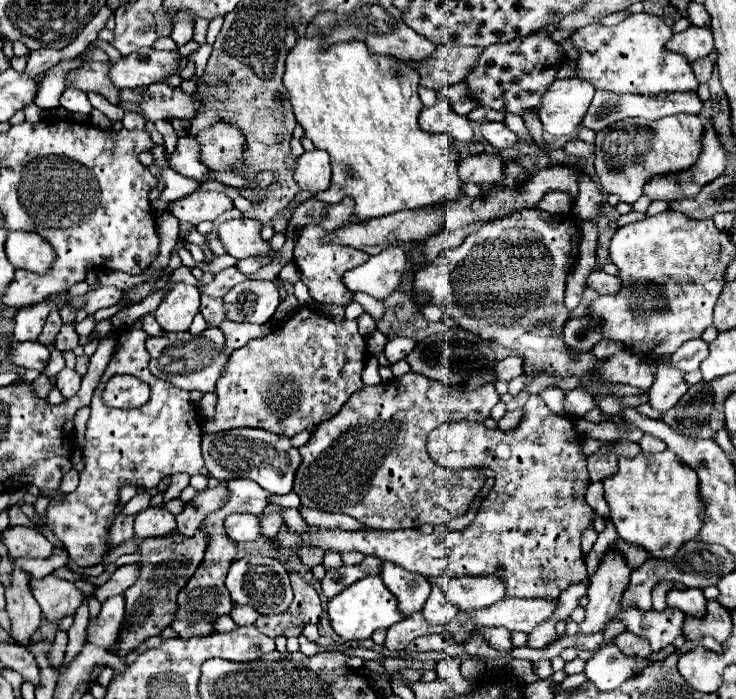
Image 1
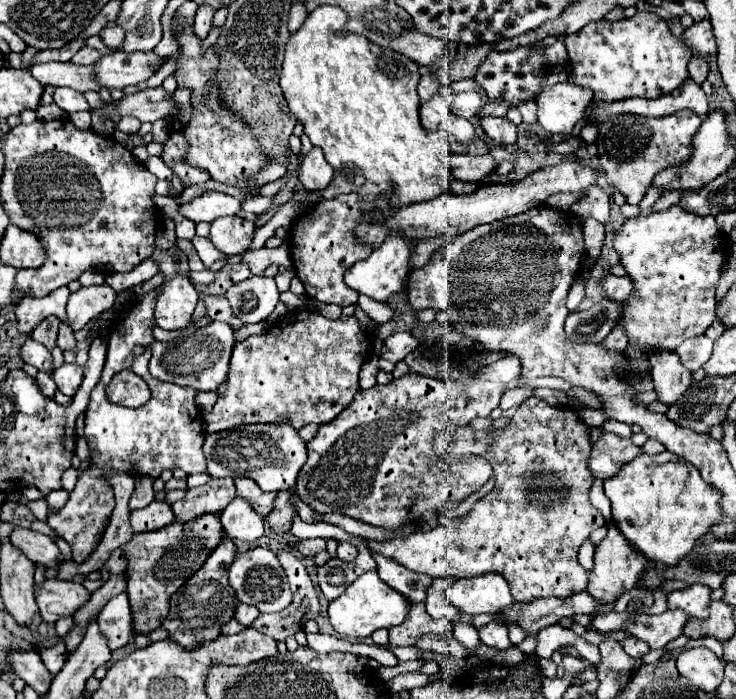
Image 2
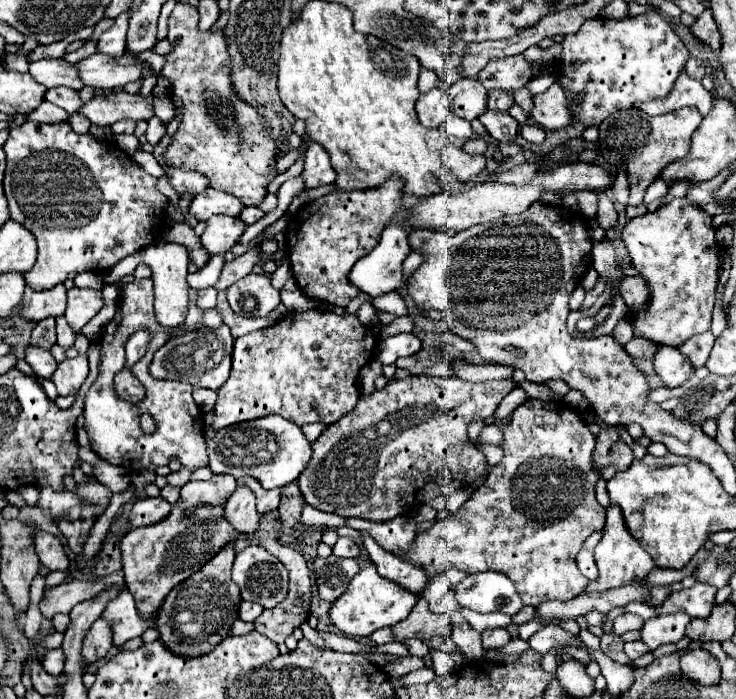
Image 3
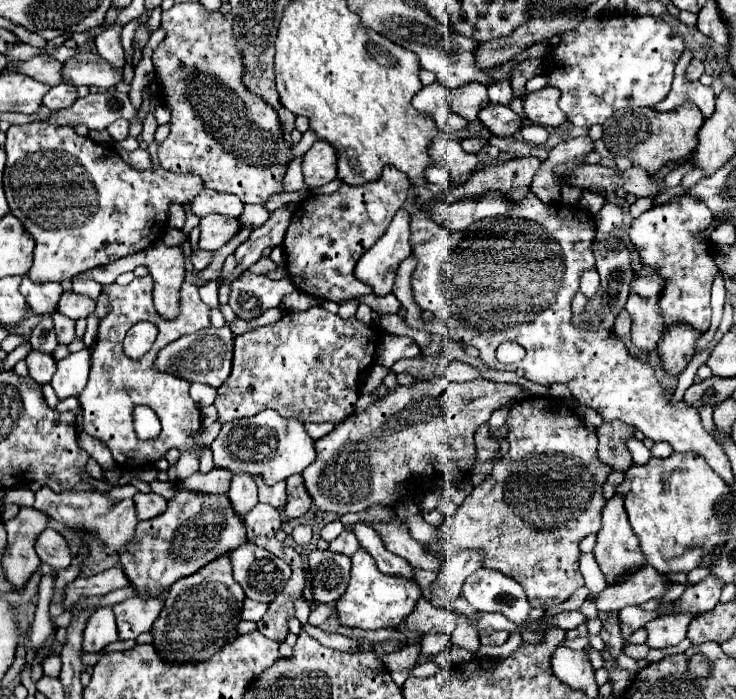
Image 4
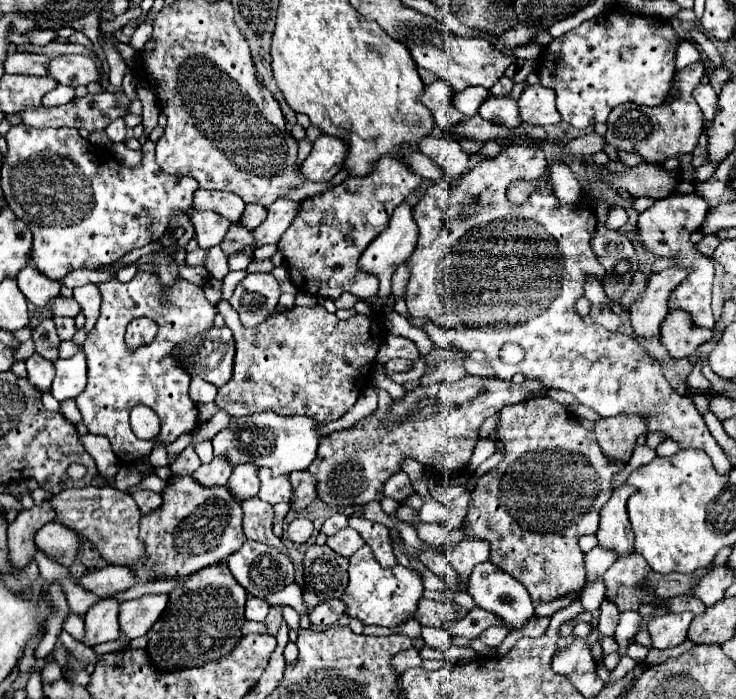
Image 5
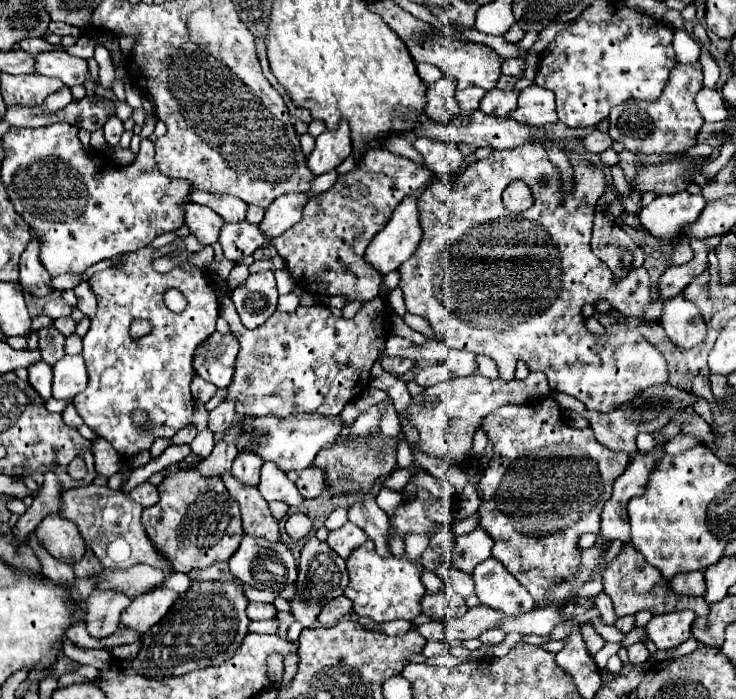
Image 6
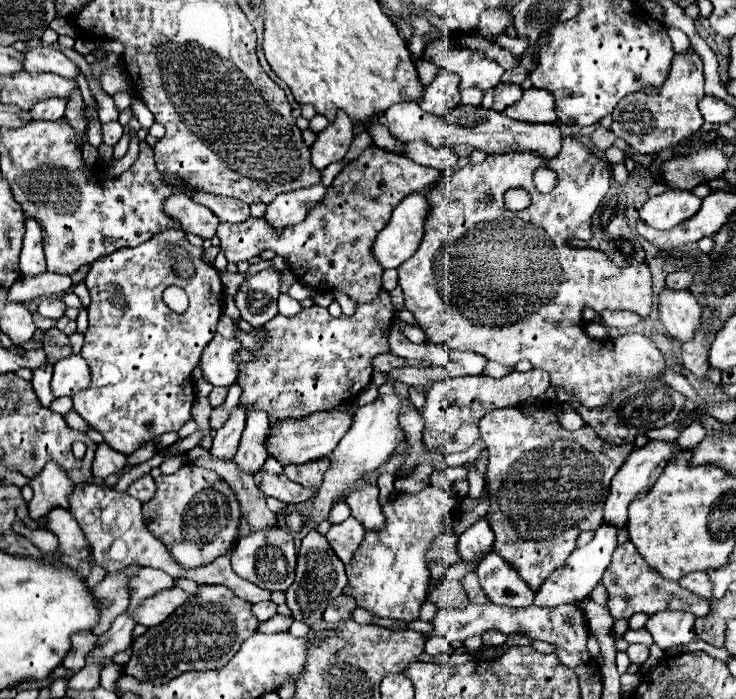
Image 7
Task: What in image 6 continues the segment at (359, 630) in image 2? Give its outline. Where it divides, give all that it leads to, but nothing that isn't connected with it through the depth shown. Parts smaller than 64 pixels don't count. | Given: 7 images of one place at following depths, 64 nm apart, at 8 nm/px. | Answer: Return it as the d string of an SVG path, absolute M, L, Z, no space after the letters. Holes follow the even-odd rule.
M368 540L360 548L356 548L348 558L348 574L350 584L344 590L344 596L352 600L352 610L358 616L366 616L376 624L384 624L392 620L412 622L420 614L420 600L426 594L426 588L420 580L420 566L416 562L410 562L408 556L400 560L394 556L380 558L374 550L374 544Z

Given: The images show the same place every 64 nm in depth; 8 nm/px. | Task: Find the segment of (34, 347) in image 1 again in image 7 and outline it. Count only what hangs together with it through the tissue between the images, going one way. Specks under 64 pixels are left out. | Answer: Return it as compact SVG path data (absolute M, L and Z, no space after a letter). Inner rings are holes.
M42 364L40 368L32 370L32 386L36 390L36 396L38 400L44 404L44 406L50 406L50 402L54 400L54 394L52 394L52 388L50 388L50 380L52 380L52 364Z

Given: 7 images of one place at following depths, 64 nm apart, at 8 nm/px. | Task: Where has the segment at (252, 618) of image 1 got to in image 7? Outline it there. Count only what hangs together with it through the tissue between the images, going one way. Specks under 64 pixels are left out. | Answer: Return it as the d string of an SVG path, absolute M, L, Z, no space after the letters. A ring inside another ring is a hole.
M274 602L254 604L254 606L252 606L252 614L254 614L258 620L270 620L270 618L276 614L276 604L274 604Z

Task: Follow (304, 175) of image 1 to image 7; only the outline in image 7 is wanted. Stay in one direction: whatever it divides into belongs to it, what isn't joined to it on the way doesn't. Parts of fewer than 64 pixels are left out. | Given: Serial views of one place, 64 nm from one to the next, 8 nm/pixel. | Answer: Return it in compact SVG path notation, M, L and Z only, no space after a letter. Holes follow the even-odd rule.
M340 110L336 120L318 134L312 146L312 166L324 170L328 164L340 162L348 152L352 138L354 138L354 124L350 122L348 114Z

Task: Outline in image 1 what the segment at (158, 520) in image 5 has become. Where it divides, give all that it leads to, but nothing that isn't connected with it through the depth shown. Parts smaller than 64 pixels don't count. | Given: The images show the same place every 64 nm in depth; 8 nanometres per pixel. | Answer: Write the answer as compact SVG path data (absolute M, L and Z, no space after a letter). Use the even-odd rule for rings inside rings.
M178 532L164 538L148 538L140 542L140 576L134 586L124 592L126 598L126 616L124 630L120 630L120 644L116 644L114 652L118 656L126 656L136 650L150 636L160 636L160 632L172 624L176 614L176 598L178 592L188 584L196 568L204 558L204 550L208 544L208 536L204 532L196 532L194 538L186 540Z

